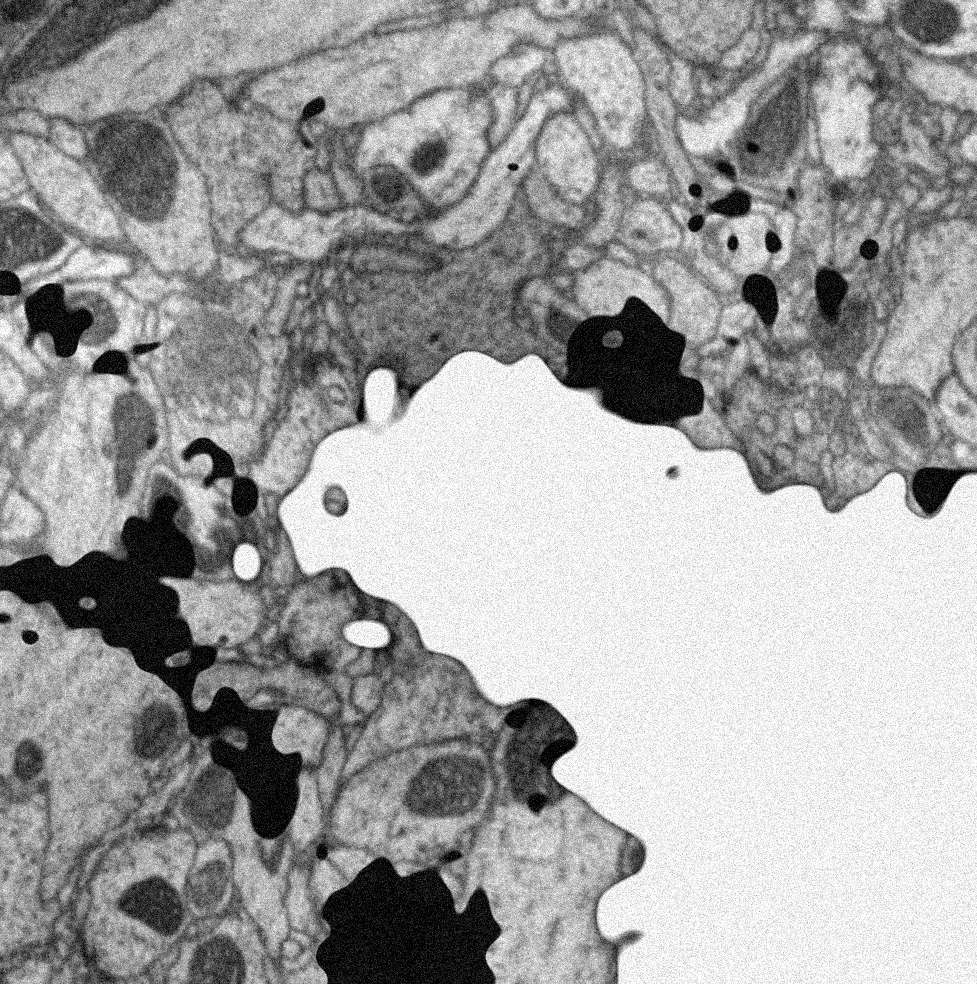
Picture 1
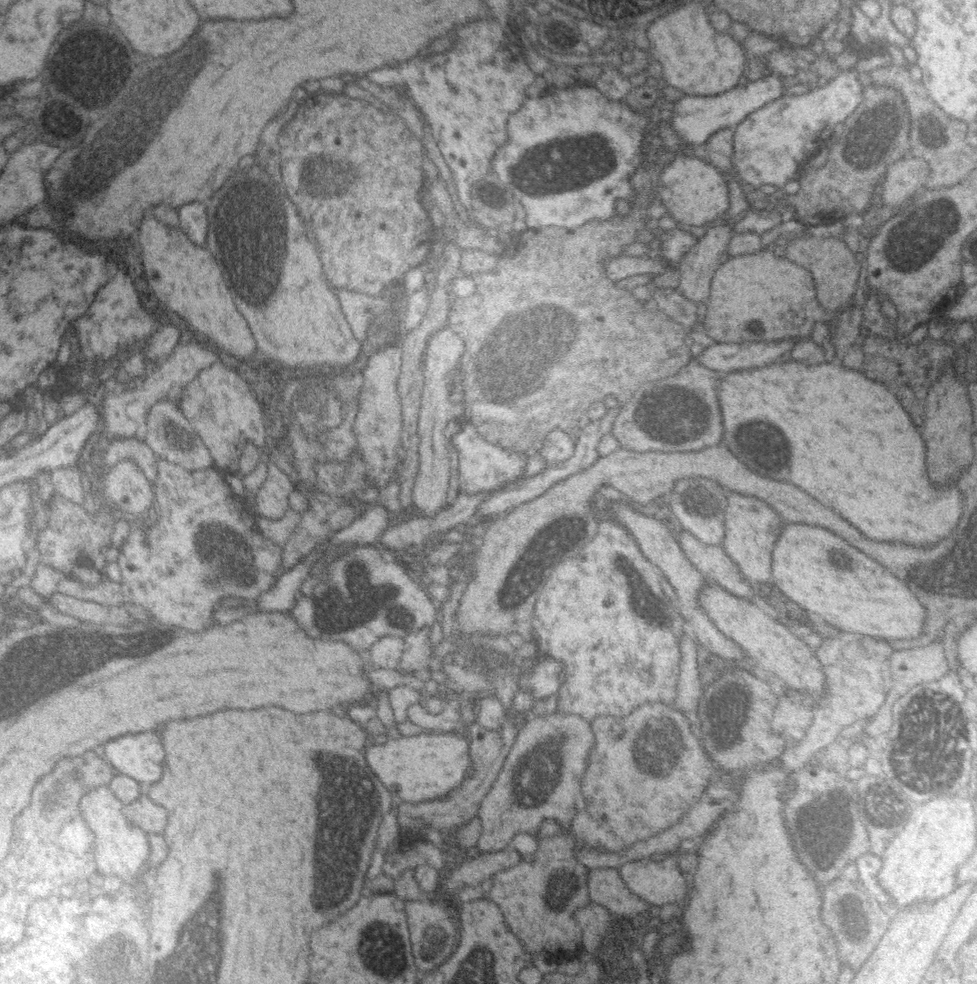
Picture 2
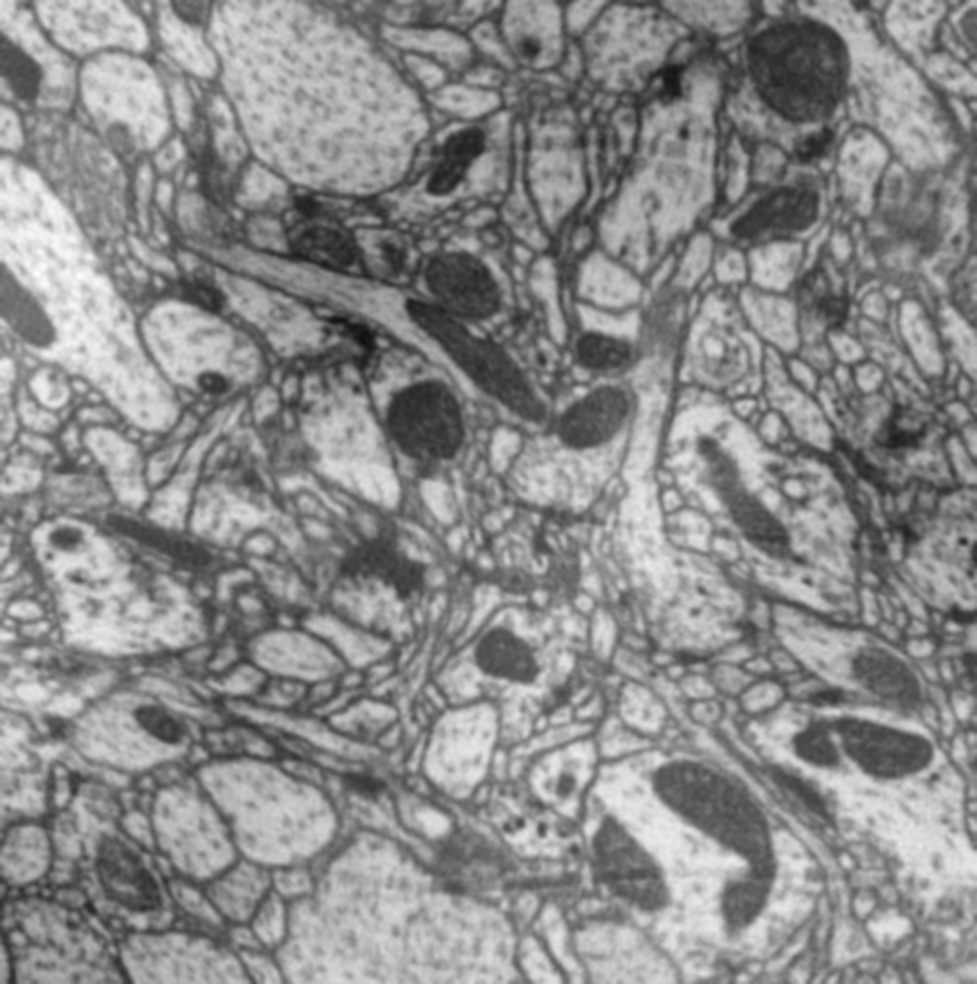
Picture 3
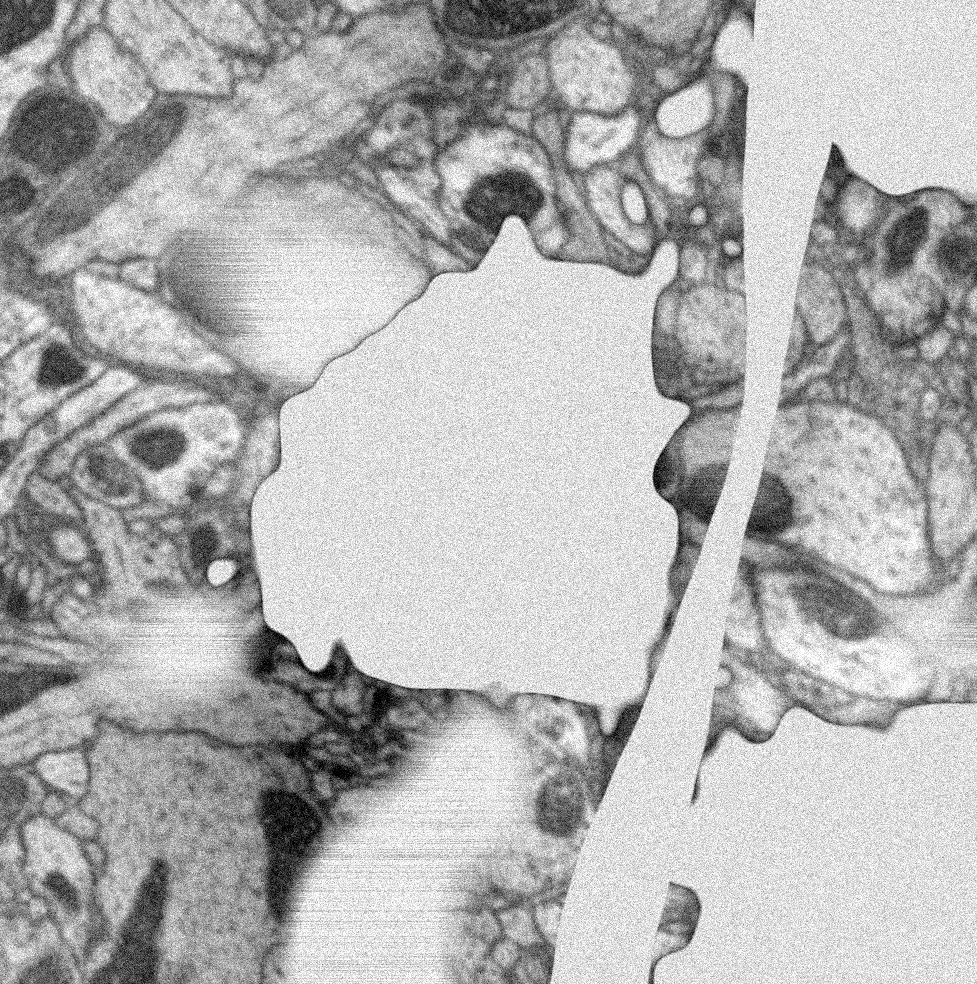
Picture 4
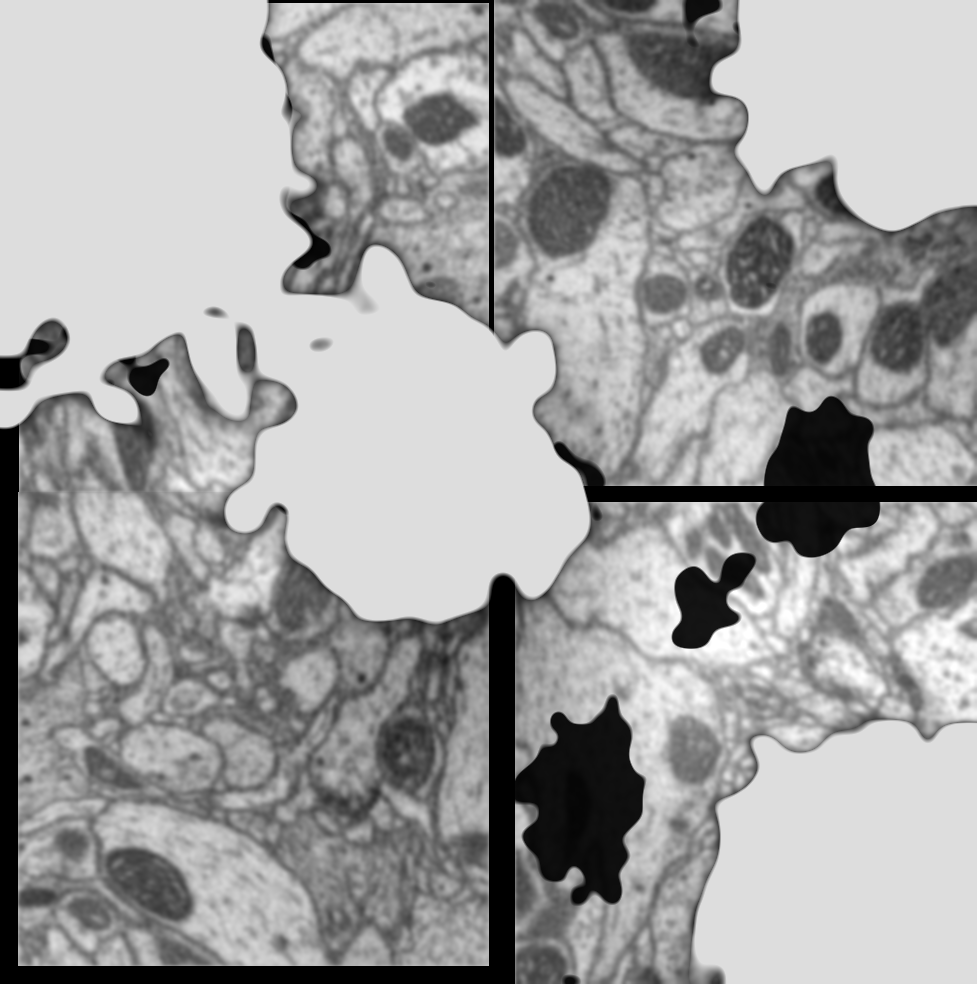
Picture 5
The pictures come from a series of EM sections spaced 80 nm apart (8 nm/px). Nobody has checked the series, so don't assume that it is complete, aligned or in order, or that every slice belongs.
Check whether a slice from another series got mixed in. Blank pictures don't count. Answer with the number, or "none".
3

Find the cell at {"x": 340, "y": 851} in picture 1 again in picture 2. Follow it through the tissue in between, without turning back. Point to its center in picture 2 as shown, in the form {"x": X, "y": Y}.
{"x": 606, "y": 887}

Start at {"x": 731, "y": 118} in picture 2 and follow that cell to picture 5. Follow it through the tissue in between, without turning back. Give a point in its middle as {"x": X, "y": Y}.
{"x": 105, "y": 591}

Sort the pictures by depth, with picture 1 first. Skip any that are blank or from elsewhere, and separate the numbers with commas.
1, 5, 4, 2

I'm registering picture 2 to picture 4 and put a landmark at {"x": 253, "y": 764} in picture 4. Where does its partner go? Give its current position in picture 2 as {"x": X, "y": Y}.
{"x": 321, "y": 734}

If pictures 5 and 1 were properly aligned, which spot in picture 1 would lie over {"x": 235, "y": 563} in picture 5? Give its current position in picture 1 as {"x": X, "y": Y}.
{"x": 700, "y": 100}

